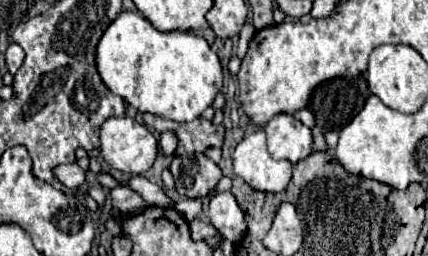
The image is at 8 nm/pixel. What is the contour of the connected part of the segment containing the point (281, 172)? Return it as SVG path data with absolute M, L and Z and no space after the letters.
M257 130L245 136L233 152L233 170L251 188L261 192L281 192L291 180L293 164L275 160L265 146L265 132Z

